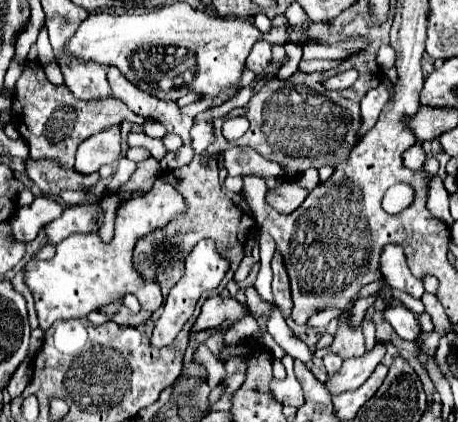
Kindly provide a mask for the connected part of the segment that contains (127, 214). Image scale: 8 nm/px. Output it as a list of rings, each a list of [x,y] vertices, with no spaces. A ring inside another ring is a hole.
[[[158,177],[148,193],[126,199],[118,205],[114,237],[110,243],[104,243],[98,233],[74,233],[56,245],[54,259],[26,263],[26,285],[34,295],[40,327],[46,331],[58,319],[88,317],[88,313],[98,311],[108,303],[122,301],[126,293],[136,295],[142,309],[156,311],[162,305],[160,285],[156,279],[146,279],[134,267],[132,251],[140,237],[164,227],[174,215],[178,217],[182,213],[186,213],[184,197],[164,181],[164,177]]]

